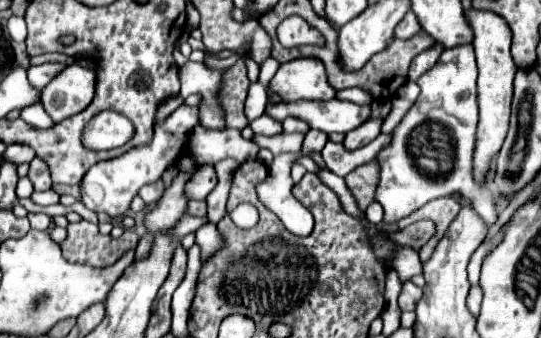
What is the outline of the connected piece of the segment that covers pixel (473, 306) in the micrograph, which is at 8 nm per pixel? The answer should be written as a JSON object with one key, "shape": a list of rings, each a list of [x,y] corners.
{"shape":[[[476,285],[470,289],[470,295],[468,295],[468,309],[472,315],[480,313],[480,303],[482,303],[482,289]]]}

